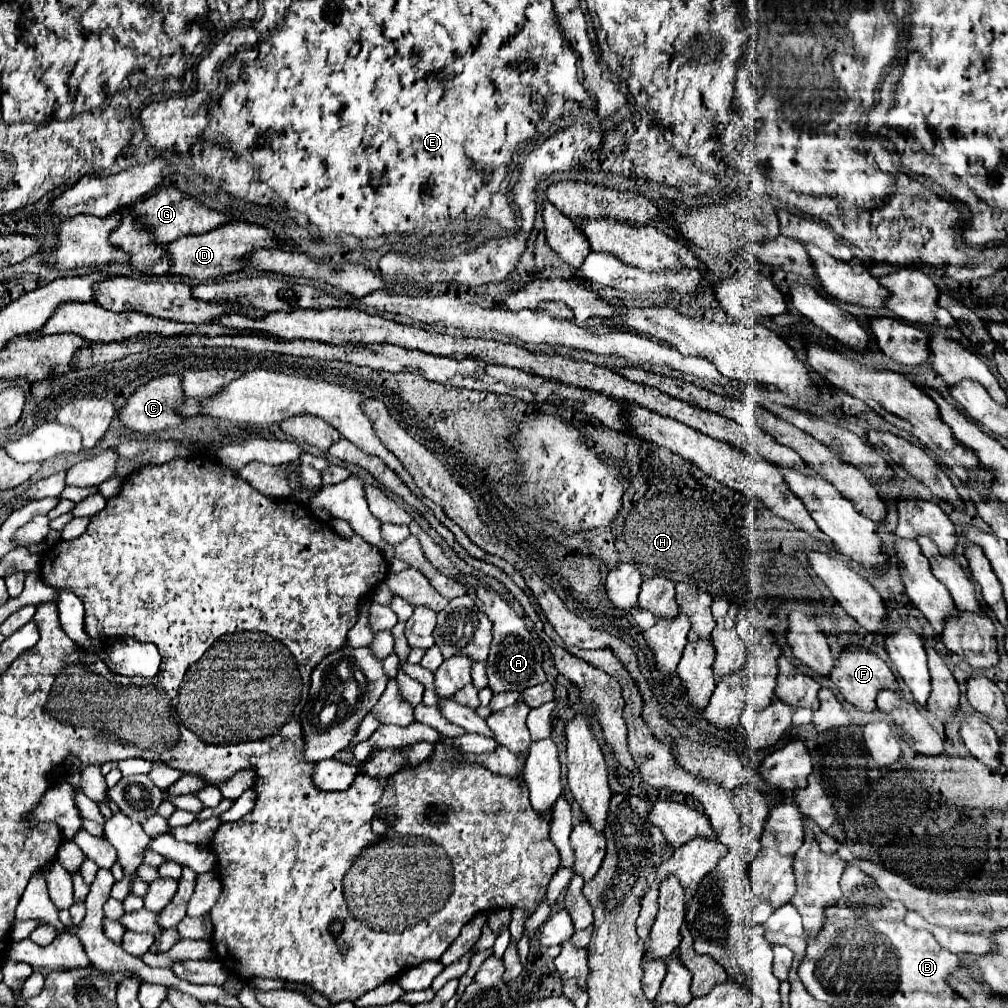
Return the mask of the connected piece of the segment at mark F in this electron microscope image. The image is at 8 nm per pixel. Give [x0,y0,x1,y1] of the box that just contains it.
[831,648,899,712]

